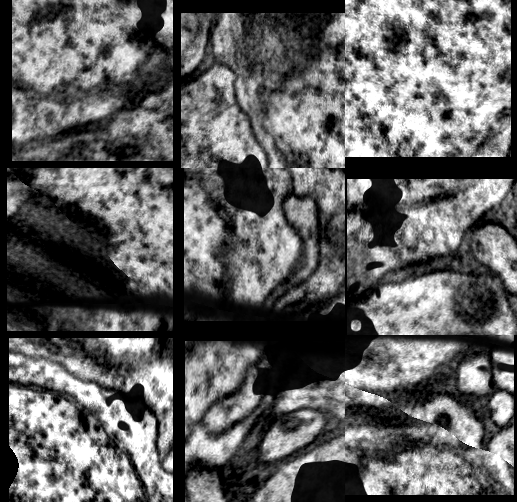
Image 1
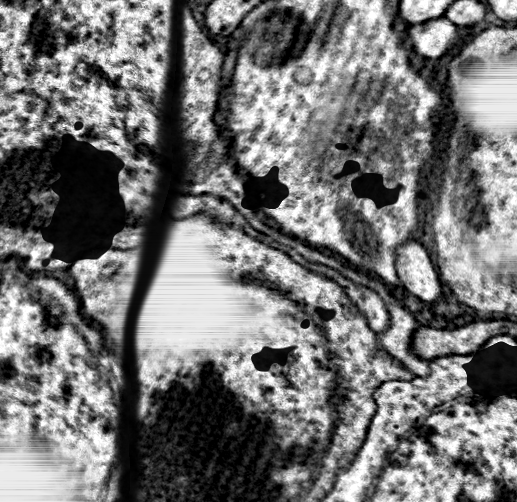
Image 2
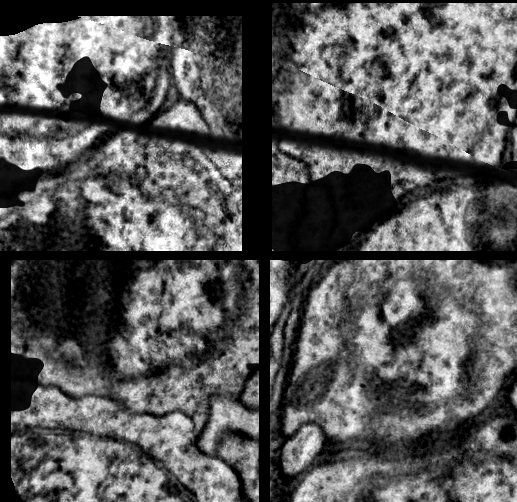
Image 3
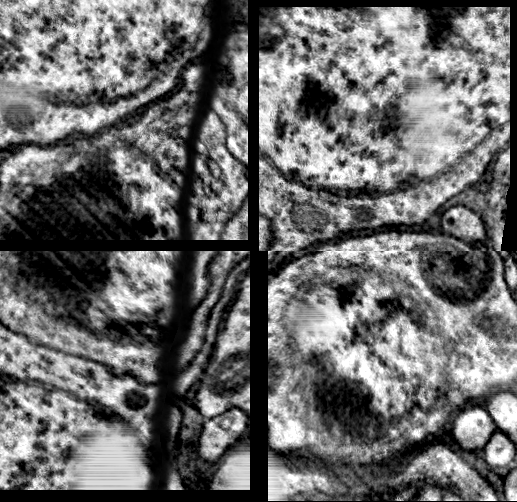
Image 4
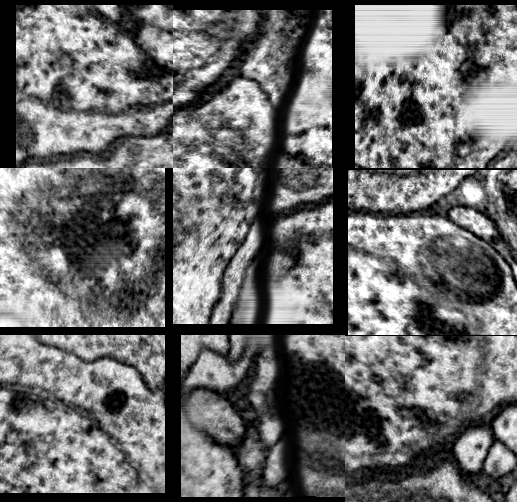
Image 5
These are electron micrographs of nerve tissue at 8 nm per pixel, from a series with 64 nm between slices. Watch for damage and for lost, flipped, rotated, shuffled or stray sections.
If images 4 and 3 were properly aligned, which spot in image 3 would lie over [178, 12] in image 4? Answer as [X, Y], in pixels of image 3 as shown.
[136, 63]

